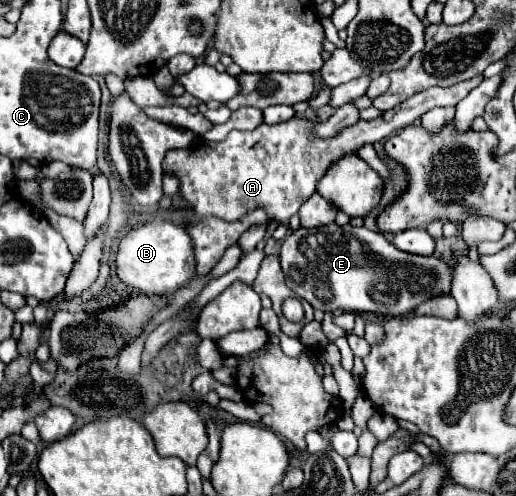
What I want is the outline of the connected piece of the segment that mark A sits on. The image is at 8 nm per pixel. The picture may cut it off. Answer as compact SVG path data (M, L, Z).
M475 75L463 83L451 87L431 87L415 97L399 103L395 109L385 111L379 119L357 121L341 133L321 139L315 135L315 121L305 117L291 117L277 125L261 123L253 131L231 131L221 143L203 141L201 137L193 147L171 149L163 159L163 173L179 179L179 195L197 217L215 215L225 221L243 219L253 209L265 209L275 223L287 223L295 215L303 201L311 197L319 177L337 161L343 153L357 151L365 143L375 143L389 137L397 129L411 125L433 107L457 105L471 89L483 81L483 75Z

